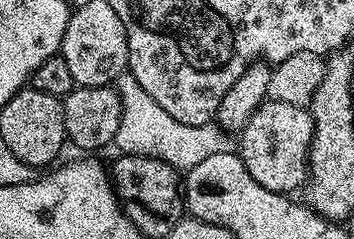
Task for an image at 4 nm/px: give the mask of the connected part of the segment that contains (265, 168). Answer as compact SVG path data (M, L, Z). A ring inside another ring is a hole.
M266 100L259 108L255 108L251 120L247 120L245 127L240 130L239 138L239 153L243 164L254 180L263 184L263 188L276 194L292 195L293 190L300 191L304 187L305 180L309 177L309 145L313 139L313 116L306 107Z

